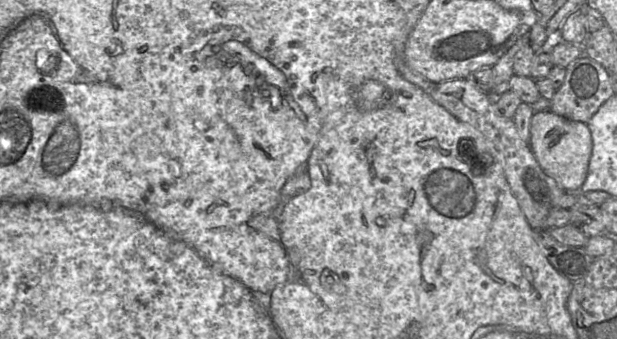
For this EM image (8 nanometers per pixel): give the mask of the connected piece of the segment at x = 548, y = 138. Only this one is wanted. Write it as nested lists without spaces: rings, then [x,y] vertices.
[[[549,111],[535,112],[531,119],[529,146],[544,172],[566,192],[580,192],[587,177],[593,143],[587,123],[572,121]]]

